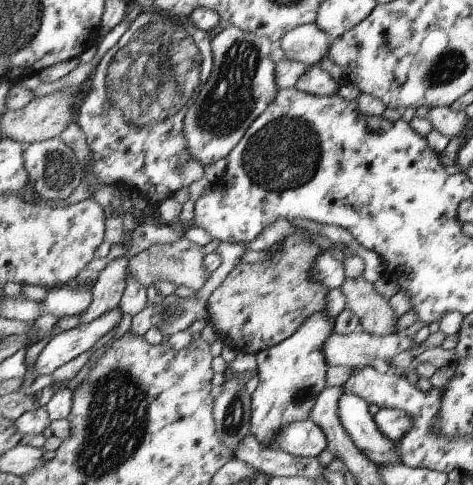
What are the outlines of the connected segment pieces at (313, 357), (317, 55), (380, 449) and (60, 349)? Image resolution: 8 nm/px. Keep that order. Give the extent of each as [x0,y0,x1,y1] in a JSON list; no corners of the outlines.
[[249,310,333,448],[281,24,331,66],[337,392,401,468],[33,308,123,376]]

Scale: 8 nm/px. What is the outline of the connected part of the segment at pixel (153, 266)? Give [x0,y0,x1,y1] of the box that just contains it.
[125,238,207,292]

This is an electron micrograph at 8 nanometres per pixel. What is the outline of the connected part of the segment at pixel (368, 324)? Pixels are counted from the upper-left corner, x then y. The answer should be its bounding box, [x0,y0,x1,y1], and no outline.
[339,276,397,336]

